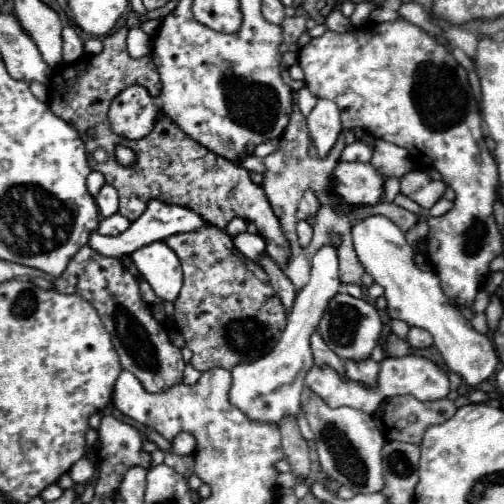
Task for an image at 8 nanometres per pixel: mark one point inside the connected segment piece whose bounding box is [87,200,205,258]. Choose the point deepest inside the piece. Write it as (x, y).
(160, 220)

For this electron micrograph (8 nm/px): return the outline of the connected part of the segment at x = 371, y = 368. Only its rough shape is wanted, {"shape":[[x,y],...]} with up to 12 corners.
{"shape":[[371,358],[345,360],[347,378],[371,386],[379,376],[379,364]]}

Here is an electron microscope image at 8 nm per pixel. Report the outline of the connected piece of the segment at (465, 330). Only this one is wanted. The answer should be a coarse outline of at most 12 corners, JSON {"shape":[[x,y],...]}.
{"shape":[[381,214],[353,226],[365,272],[385,288],[389,316],[433,336],[469,386],[499,364],[449,302],[413,260]]}

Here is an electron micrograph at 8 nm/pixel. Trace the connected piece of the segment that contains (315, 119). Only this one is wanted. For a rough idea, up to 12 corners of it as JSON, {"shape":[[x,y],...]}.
{"shape":[[319,98],[307,116],[317,156],[325,158],[343,130],[335,102]]}

